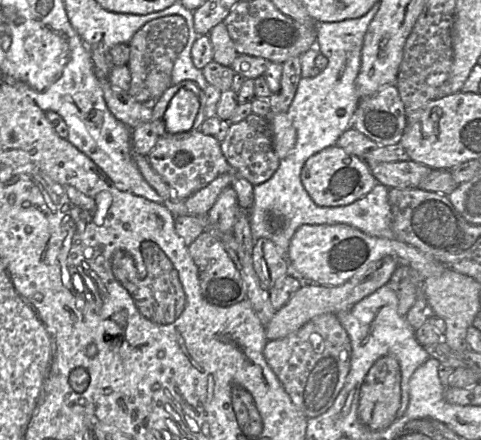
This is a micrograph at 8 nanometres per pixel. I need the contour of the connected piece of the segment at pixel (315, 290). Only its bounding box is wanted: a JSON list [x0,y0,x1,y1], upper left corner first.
[265,255,399,340]

